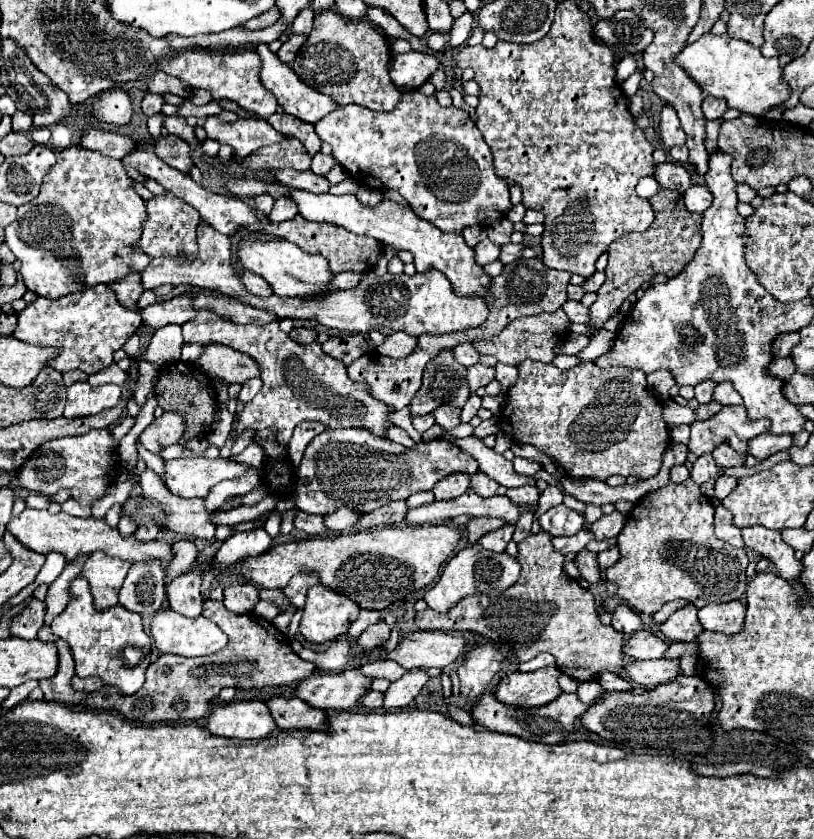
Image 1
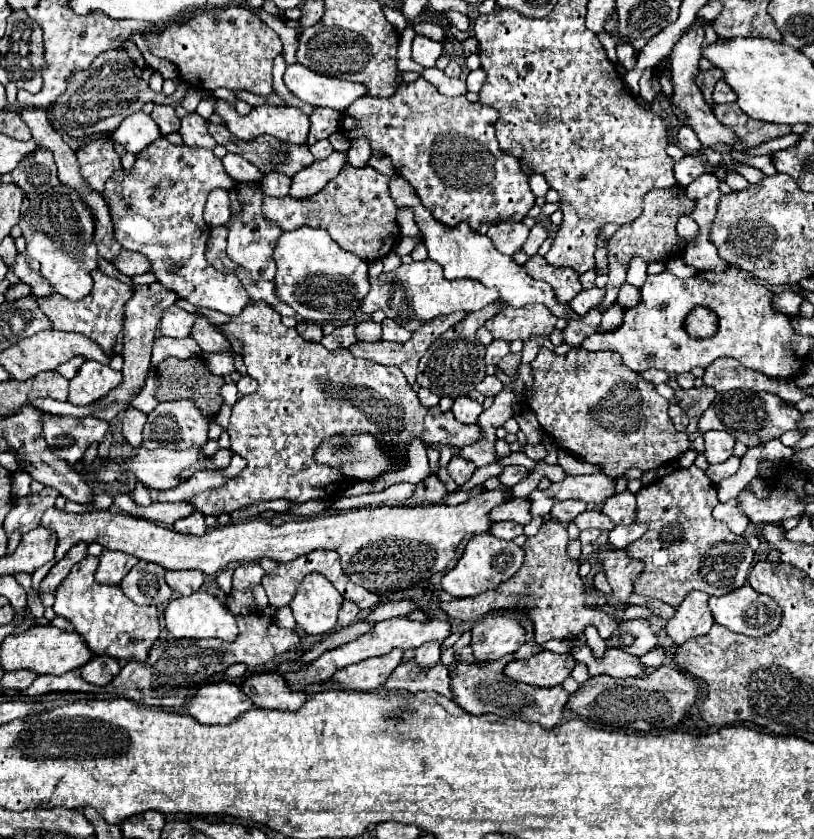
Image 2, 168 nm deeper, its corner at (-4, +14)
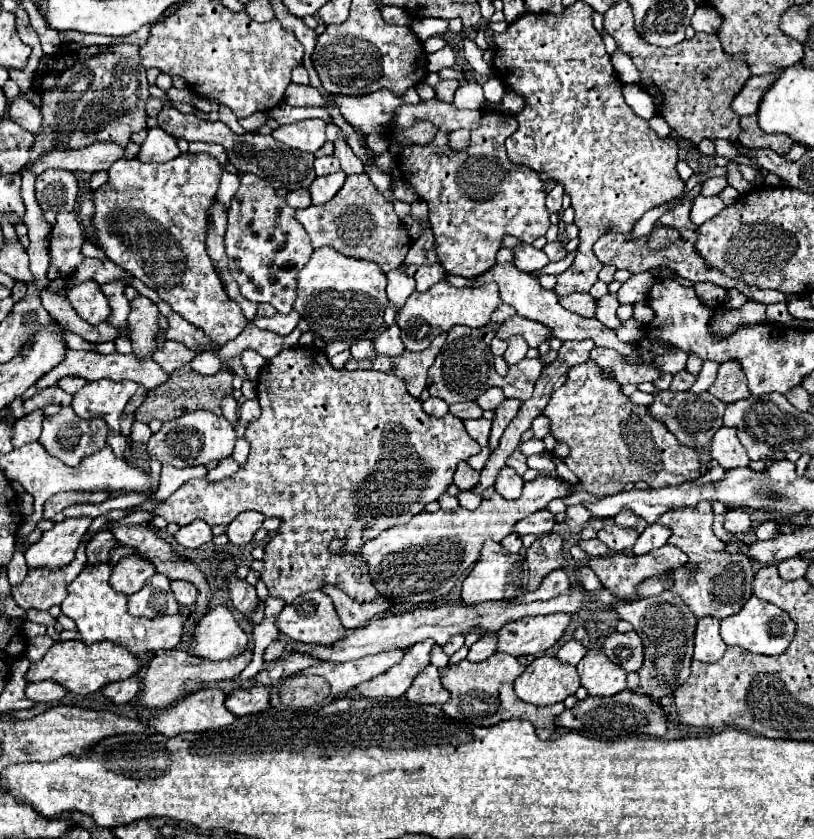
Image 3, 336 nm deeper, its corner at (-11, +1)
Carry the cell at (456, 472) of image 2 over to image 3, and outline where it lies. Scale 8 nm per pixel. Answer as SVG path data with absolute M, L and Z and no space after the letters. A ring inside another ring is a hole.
M460 461L460 463L458 463L458 469L456 469L456 473L454 473L454 483L456 483L456 487L458 487L460 491L472 489L472 487L476 487L478 481L480 481L478 471L474 471L466 461Z

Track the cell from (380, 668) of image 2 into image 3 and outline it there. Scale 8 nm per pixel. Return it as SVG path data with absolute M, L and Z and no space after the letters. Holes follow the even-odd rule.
M434 639L414 643L404 651L404 659L400 659L400 663L390 667L386 673L374 677L372 681L356 687L358 693L362 697L402 697L412 685L414 677L430 665L430 651L434 645Z

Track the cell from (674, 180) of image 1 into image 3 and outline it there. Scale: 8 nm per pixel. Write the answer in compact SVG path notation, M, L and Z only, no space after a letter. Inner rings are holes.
M710 177L702 183L702 195L718 195L724 187L728 185L728 181L724 177Z

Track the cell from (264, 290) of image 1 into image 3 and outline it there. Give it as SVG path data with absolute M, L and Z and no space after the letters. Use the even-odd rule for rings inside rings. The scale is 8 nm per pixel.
M244 173L240 175L240 187L236 195L232 197L230 209L228 209L228 229L224 235L224 245L226 245L226 257L228 257L228 267L234 277L234 281L240 285L240 293L254 303L270 303L278 313L290 313L292 303L296 301L296 275L304 263L308 263L314 247L308 239L308 233L300 223L296 223L294 217L296 209L288 207L284 197L278 197L274 187L268 185L268 181Z

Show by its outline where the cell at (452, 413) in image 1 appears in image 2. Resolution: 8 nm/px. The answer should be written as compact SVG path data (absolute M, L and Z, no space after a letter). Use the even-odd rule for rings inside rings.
M461 396L461 398L457 398L453 402L451 412L455 414L455 418L459 422L463 422L463 424L475 424L477 418L479 418L479 414L483 412L483 406L477 404L475 400L471 400L469 396Z

